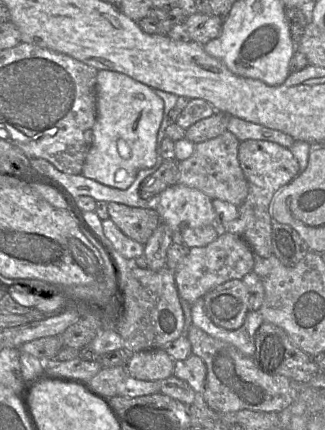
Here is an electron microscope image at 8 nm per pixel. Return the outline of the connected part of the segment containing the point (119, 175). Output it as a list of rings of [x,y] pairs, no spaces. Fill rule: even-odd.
[[[101,69],[96,77],[96,121],[81,174],[103,185],[125,190],[136,175],[156,163],[157,133],[164,102],[154,88],[118,71]]]

